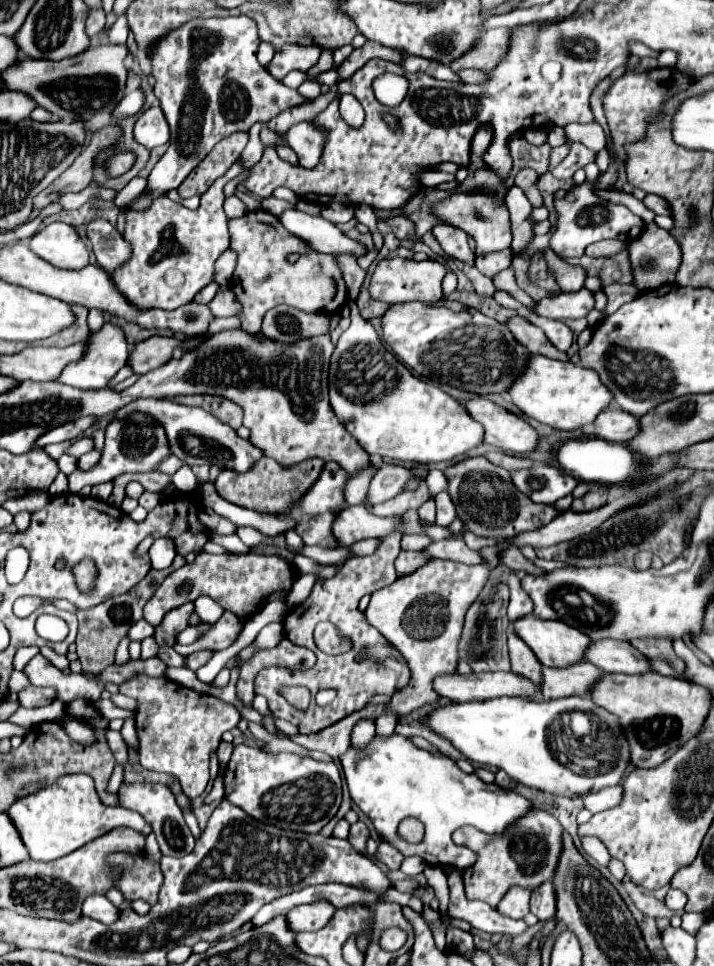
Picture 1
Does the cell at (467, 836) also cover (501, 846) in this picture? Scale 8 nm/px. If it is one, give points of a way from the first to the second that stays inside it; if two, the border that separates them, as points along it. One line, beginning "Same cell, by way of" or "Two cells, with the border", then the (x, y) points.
Same cell, by way of (484, 839)

